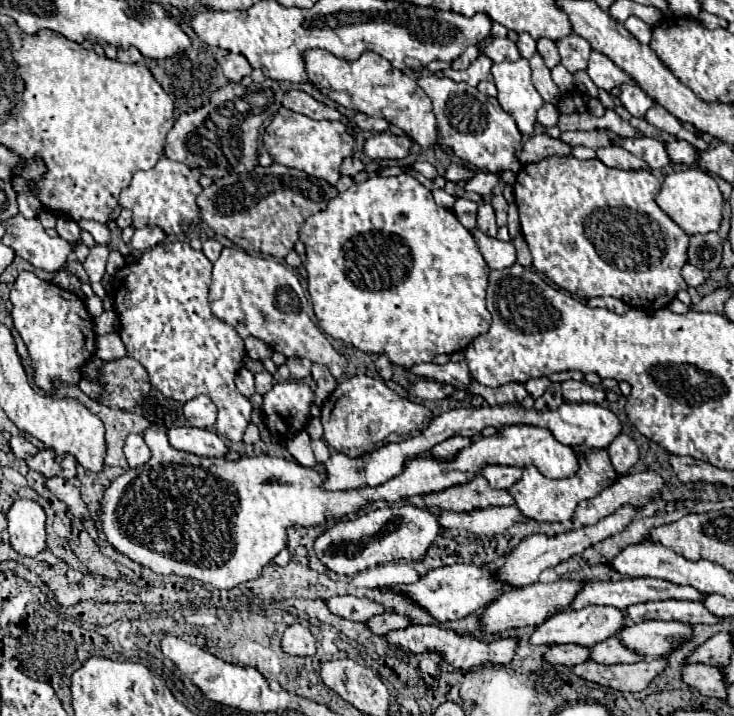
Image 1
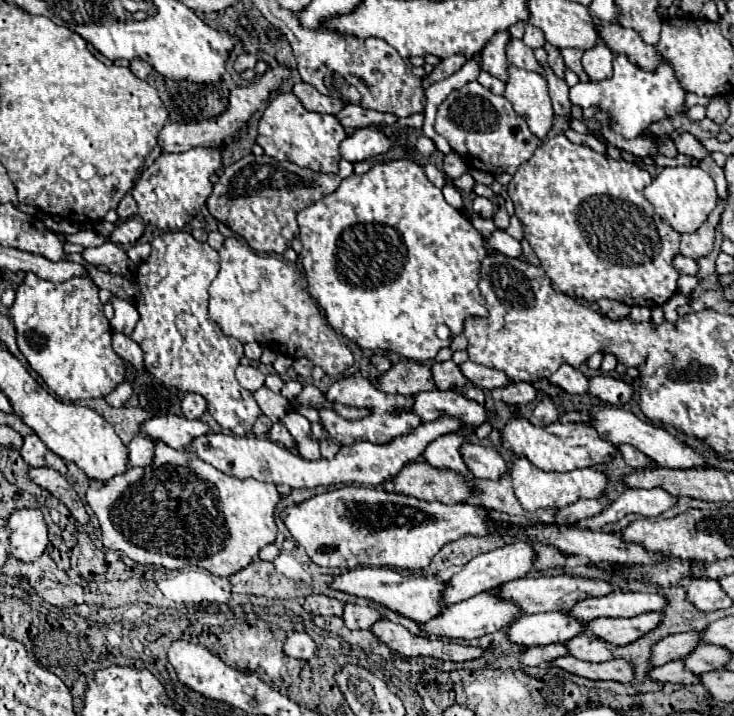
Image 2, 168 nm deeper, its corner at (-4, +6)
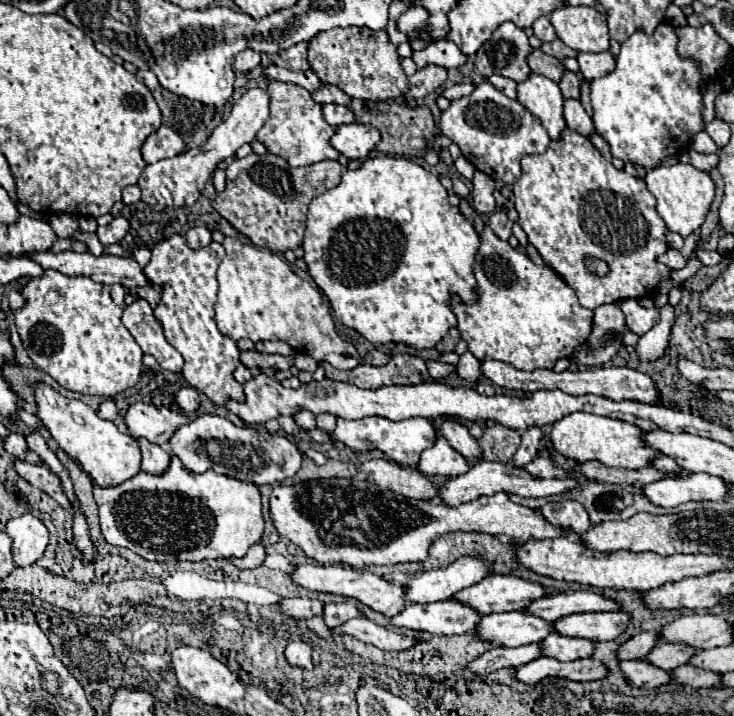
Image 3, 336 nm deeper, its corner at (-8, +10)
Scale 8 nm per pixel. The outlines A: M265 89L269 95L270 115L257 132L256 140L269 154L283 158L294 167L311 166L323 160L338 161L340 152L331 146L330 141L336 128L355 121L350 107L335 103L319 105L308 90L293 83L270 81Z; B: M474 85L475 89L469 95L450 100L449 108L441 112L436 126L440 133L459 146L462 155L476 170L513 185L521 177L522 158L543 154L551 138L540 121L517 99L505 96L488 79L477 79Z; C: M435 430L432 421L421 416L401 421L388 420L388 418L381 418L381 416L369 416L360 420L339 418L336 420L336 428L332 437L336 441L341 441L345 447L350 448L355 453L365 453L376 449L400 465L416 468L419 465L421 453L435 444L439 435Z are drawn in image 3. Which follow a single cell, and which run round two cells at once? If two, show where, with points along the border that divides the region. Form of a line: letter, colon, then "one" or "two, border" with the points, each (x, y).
A: two, border (322, 105), (324, 119), (335, 128)
B: one
C: one

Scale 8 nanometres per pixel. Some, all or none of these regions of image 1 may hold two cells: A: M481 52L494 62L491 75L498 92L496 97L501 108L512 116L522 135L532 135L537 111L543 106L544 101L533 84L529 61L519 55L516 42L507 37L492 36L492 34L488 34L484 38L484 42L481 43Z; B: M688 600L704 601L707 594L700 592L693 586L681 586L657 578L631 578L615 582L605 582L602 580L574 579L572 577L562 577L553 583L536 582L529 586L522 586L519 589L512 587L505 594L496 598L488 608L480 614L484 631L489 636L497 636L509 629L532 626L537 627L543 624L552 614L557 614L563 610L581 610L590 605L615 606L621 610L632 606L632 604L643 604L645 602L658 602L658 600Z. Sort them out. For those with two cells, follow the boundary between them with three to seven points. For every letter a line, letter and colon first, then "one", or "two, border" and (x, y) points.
A: two, border (522, 57), (508, 60), (494, 63)
B: two, border (588, 581), (579, 589), (568, 604), (569, 607)

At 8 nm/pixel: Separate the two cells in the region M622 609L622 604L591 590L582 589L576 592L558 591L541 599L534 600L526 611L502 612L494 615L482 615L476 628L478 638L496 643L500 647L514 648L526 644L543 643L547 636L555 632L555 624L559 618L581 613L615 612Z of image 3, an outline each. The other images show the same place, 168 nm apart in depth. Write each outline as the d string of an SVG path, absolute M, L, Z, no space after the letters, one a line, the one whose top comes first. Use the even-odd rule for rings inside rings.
M591 590L576 592L558 591L541 599L534 600L527 613L531 613L547 622L556 622L559 618L581 613L615 612L622 609L622 604Z
M527 611L482 615L476 628L478 638L508 648L543 643L553 632L554 622L547 622Z

